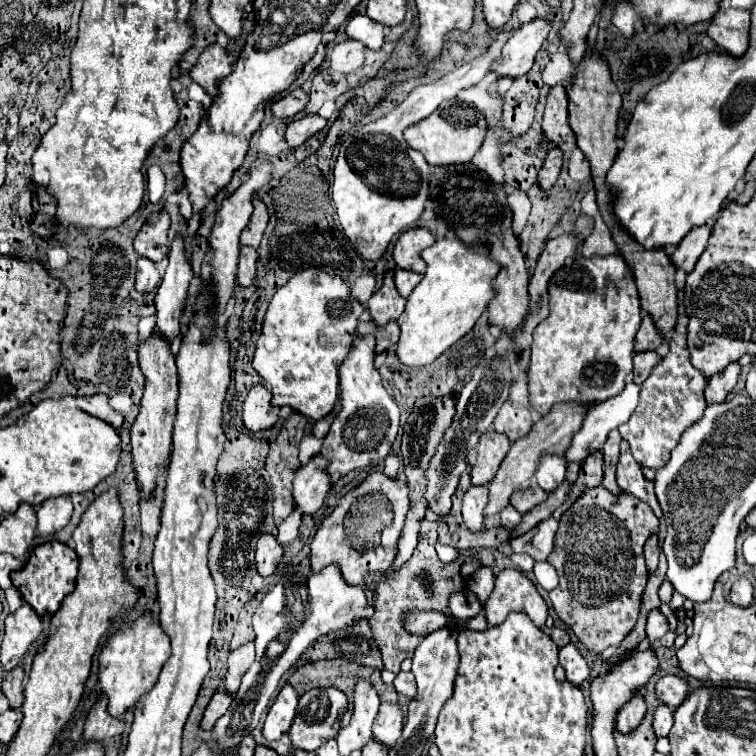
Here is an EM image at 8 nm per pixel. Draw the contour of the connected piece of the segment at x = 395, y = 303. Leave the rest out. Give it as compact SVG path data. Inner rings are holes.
M390 270L384 280L382 286L372 294L372 298L368 300L368 308L370 308L370 316L376 324L384 326L390 320L396 320L402 310L406 306L406 298L402 298L394 286L394 272Z

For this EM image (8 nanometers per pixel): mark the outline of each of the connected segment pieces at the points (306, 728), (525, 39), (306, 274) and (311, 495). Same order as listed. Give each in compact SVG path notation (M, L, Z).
M314 688L314 690L308 690L306 694L302 694L300 702L298 702L296 718L288 730L292 746L306 750L306 752L314 752L326 740L336 738L336 734L340 730L340 720L346 712L346 706L348 706L348 702L346 702L344 692L340 692L336 688Z
M532 20L522 24L504 44L500 58L496 58L490 70L498 78L520 78L524 76L532 64L534 56L540 50L542 42L550 32L550 24L546 20Z
M308 268L294 274L286 286L282 286L270 300L268 310L262 320L262 332L256 342L252 368L264 378L272 392L274 406L290 406L292 410L320 420L336 404L338 398L338 366L348 356L350 344L356 336L358 316L364 312L362 304L350 298L350 290L342 278L330 276L322 270Z
M316 454L308 464L296 470L294 502L302 510L302 514L314 514L322 506L332 486L326 468L328 468L328 460L322 454Z

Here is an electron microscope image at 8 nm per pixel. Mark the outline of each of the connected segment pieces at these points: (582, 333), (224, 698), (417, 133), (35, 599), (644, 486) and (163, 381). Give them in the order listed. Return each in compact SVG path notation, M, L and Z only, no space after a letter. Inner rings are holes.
M594 256L588 260L588 264L582 268L582 270L576 270L574 264L568 264L566 268L560 270L560 280L552 280L550 282L550 316L540 322L540 326L536 326L534 330L534 342L532 342L532 356L530 356L530 368L528 368L528 402L530 406L540 414L548 414L548 410L552 408L552 404L556 402L578 402L578 404L598 404L598 402L604 402L608 400L610 396L614 394L620 394L624 390L624 380L626 376L632 372L632 354L634 354L634 336L638 332L638 326L640 326L640 320L642 320L642 310L640 310L640 298L638 298L638 290L634 286L634 282L630 280L630 272L624 270L624 276L620 270L616 270L618 266L618 258L614 256L608 256L608 258L602 258L602 256ZM610 280L626 280L626 290L624 290L624 284L616 286L612 284Z
M216 692L214 696L212 696L212 700L210 700L210 704L206 706L206 710L204 710L204 716L202 716L202 720L200 720L200 728L202 730L210 730L212 726L214 726L214 722L228 710L228 706L232 704L232 696L230 694L226 694L226 692Z
M458 100L442 102L436 112L432 112L426 120L416 122L412 128L404 130L404 138L410 148L424 154L430 166L448 166L448 164L464 164L470 162L476 150L482 146L486 136L486 120L484 114L474 108L466 106Z
M52 540L32 550L24 568L12 574L12 584L20 590L22 598L34 608L34 612L42 616L42 614L54 614L60 608L60 602L64 600L64 596L68 596L74 590L76 574L78 574L76 552L70 546Z
M624 440L620 444L620 462L618 462L616 478L618 478L618 486L622 492L628 492L628 494L644 500L652 508L656 518L662 518L662 510L660 510L660 504L654 494L654 484L642 476L640 464L632 458L630 446Z
M152 332L150 338L140 342L138 364L142 374L146 376L146 386L140 402L140 414L130 428L130 438L132 438L132 458L134 458L138 490L144 494L144 498L150 498L156 490L156 478L166 472L166 458L172 446L172 424L176 418L178 376L176 376L174 354L170 352L170 342L160 332Z

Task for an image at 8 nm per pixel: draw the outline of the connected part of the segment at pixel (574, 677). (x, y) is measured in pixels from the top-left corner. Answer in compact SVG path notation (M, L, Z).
M566 644L560 648L560 664L566 668L568 680L576 686L580 686L590 676L590 668L574 644Z

